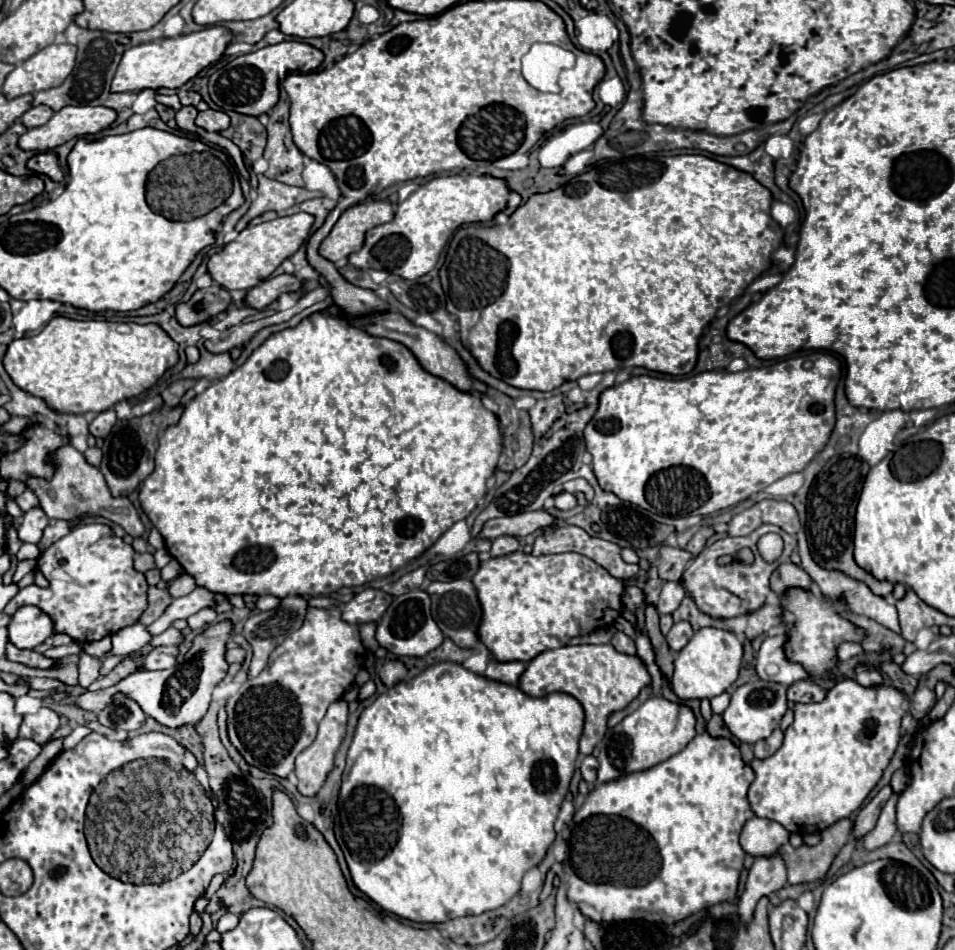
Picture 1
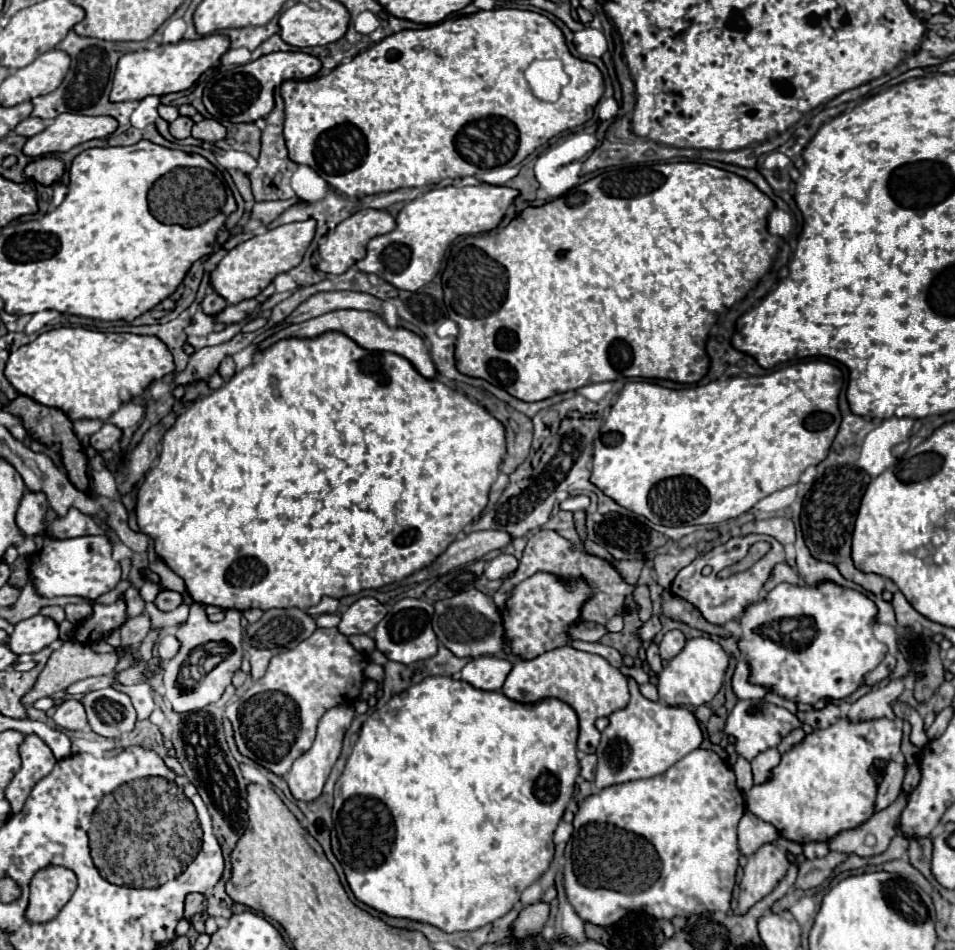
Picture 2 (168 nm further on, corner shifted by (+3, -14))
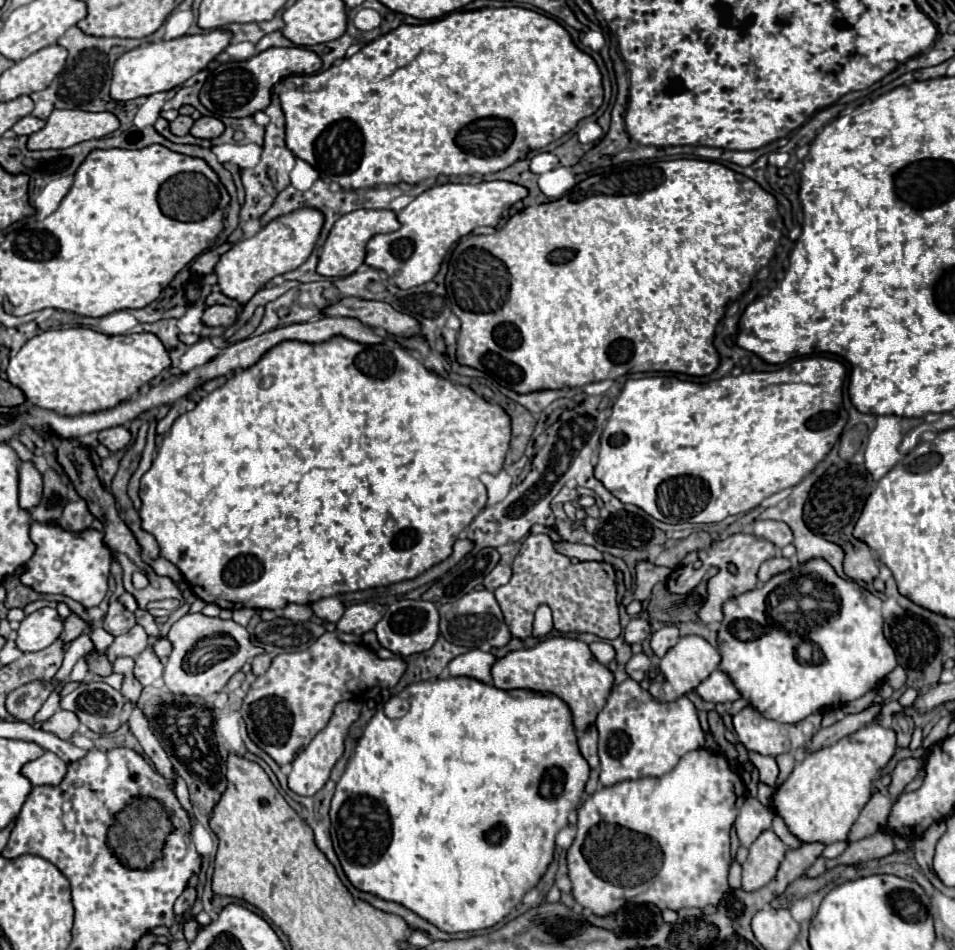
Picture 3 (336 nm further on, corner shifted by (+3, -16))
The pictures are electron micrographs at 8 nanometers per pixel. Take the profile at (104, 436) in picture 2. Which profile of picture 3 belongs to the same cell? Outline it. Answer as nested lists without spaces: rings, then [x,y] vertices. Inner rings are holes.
[[[113,426],[113,428],[105,428],[99,432],[99,442],[107,446],[111,452],[117,452],[131,442],[131,434],[125,426]]]

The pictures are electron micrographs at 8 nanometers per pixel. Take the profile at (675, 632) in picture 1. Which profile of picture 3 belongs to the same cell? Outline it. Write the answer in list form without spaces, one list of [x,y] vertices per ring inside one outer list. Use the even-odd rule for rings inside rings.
[[[663,626],[661,630],[653,632],[653,636],[651,636],[651,648],[653,648],[655,656],[663,658],[665,652],[669,648],[673,648],[673,644],[677,644],[677,640],[679,640],[679,630],[675,626]]]

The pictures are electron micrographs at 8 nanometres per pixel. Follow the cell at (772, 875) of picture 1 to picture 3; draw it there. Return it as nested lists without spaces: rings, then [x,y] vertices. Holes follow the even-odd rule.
[[[763,832],[749,848],[749,858],[743,864],[743,890],[755,892],[769,884],[777,874],[785,852],[787,846],[775,836],[775,832]]]

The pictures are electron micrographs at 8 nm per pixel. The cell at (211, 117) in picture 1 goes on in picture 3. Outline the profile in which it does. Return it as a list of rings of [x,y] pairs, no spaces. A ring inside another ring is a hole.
[[[203,116],[203,118],[199,118],[199,120],[193,124],[191,134],[193,134],[195,138],[213,140],[213,138],[221,136],[223,130],[225,130],[225,126],[223,126],[221,120],[217,120],[217,118],[213,118],[213,116]]]

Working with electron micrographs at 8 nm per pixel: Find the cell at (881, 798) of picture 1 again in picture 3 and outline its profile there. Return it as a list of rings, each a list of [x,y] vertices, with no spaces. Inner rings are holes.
[[[905,758],[905,760],[897,762],[897,766],[895,766],[893,774],[891,774],[889,794],[901,796],[903,788],[907,786],[907,782],[911,782],[917,776],[919,768],[921,768],[921,760],[915,760],[915,758]]]

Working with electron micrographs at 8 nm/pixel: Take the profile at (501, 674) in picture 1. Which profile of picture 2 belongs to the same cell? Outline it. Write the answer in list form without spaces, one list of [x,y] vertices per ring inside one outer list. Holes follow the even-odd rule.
[[[481,656],[469,660],[461,670],[461,680],[473,684],[479,690],[501,690],[511,662],[495,656]]]

